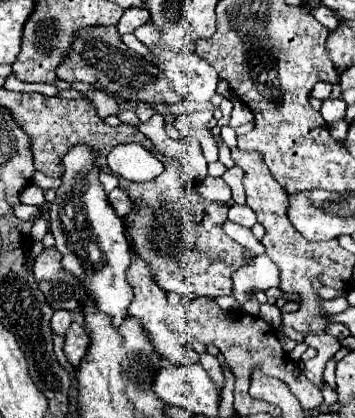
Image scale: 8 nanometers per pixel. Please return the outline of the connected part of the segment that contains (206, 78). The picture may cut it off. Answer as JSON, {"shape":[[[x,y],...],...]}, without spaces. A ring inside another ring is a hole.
{"shape":[[[153,20],[145,22],[143,26],[133,30],[135,38],[139,38],[151,52],[151,56],[155,56],[159,68],[163,70],[163,74],[167,76],[171,88],[175,92],[179,92],[181,98],[185,100],[195,100],[195,102],[209,102],[215,96],[215,88],[219,82],[217,72],[211,68],[211,64],[207,64],[207,60],[195,56],[195,54],[187,54],[187,52],[179,52],[179,50],[171,50],[171,48],[159,48],[159,30],[155,28]]]}

